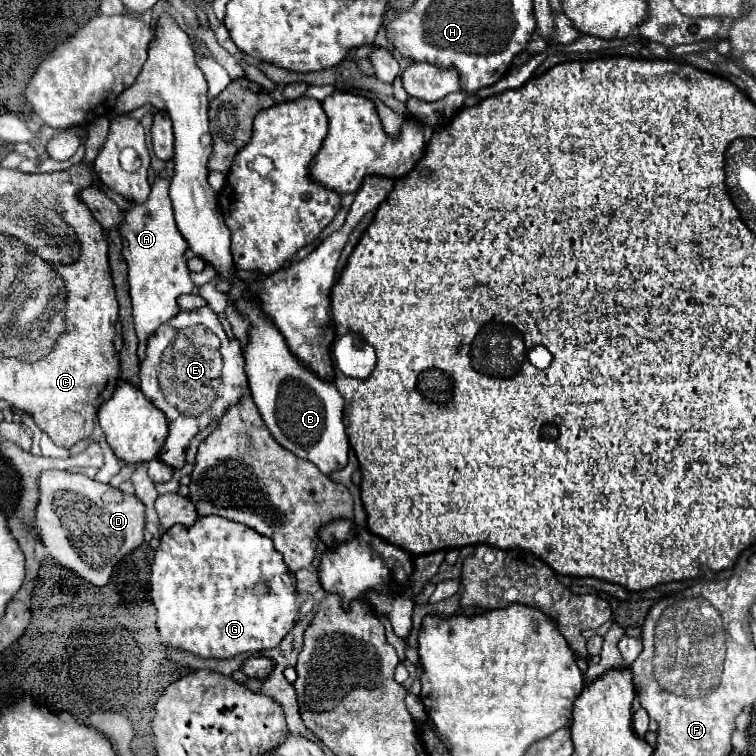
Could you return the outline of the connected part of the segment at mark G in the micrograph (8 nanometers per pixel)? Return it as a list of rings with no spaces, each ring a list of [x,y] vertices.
[[[204,516],[204,518],[198,518],[196,524],[192,526],[172,526],[170,530],[166,530],[160,538],[160,546],[156,548],[156,556],[154,556],[154,564],[152,564],[152,576],[150,576],[150,582],[152,582],[152,600],[156,604],[156,610],[158,610],[158,620],[156,620],[156,626],[158,626],[158,632],[164,640],[164,644],[172,646],[172,648],[178,648],[178,650],[184,650],[184,652],[192,652],[192,654],[198,654],[202,658],[234,658],[238,654],[256,654],[260,650],[268,650],[268,648],[276,648],[280,644],[280,640],[294,628],[296,624],[296,616],[300,612],[300,606],[298,606],[298,592],[296,592],[296,578],[294,574],[286,568],[284,564],[284,556],[274,548],[274,542],[262,534],[258,534],[256,530],[240,524],[240,522],[232,522],[232,520],[224,520],[220,516]]]

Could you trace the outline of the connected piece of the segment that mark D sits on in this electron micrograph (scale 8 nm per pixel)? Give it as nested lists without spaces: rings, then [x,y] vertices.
[[[50,470],[40,476],[36,530],[56,564],[70,568],[94,586],[104,586],[116,562],[144,542],[144,528],[146,506],[134,494],[124,494],[84,474]]]

